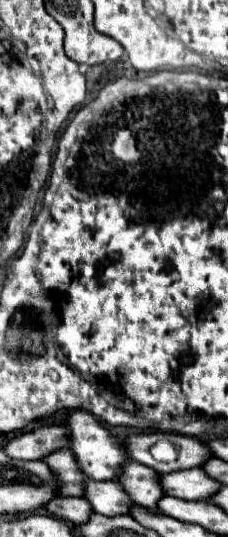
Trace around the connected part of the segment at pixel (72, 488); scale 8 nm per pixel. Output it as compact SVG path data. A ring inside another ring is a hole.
M56 450L56 452L50 452L48 456L44 456L42 462L48 464L52 474L56 476L56 482L58 482L56 492L60 496L82 496L82 480L86 480L86 478L80 472L80 468L76 466L72 452Z

